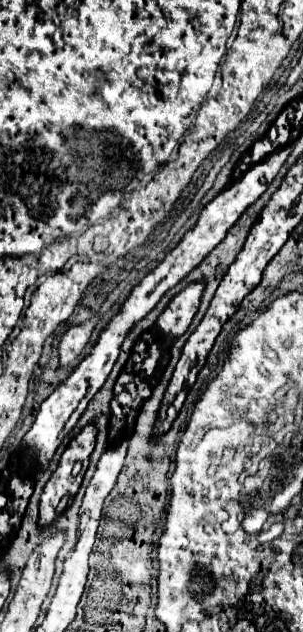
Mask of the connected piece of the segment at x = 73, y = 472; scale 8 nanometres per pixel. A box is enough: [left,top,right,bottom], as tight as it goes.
[40,425,96,525]

